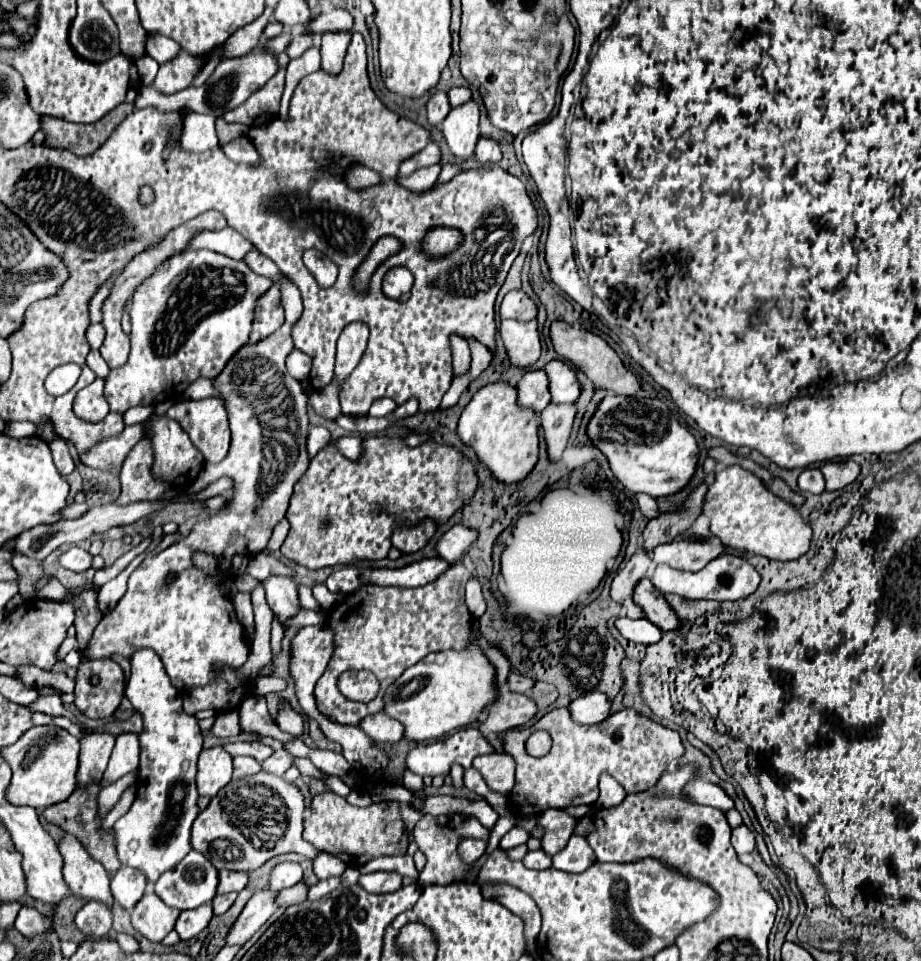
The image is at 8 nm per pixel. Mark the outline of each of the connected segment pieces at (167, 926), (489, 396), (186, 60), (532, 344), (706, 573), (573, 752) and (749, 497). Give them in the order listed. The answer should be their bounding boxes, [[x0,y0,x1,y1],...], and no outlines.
[[131,892,179,942],[457,380,539,484],[153,50,205,94],[501,320,541,366],[653,554,761,600],[503,708,685,816],[703,466,811,560]]

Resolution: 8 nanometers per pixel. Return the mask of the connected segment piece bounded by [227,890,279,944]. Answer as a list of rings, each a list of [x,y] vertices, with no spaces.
[[[259,890],[243,908],[237,922],[231,926],[227,944],[245,944],[277,910],[277,892]]]

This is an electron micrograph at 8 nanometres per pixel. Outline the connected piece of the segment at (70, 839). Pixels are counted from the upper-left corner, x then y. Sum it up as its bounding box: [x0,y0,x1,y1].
[59,834,113,904]

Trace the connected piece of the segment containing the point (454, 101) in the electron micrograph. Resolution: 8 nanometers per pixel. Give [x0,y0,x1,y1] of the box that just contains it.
[449,86,471,106]

